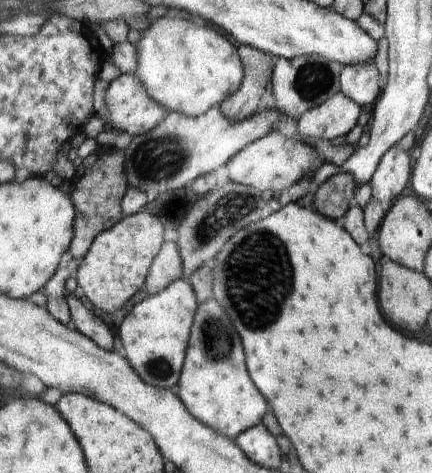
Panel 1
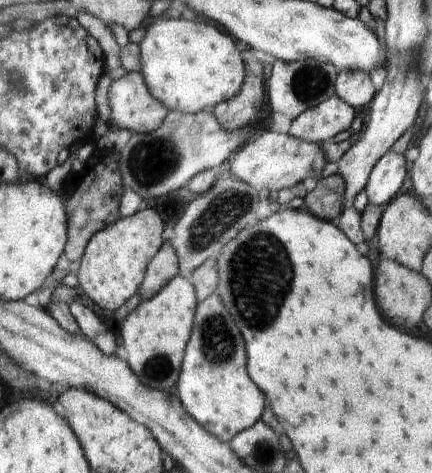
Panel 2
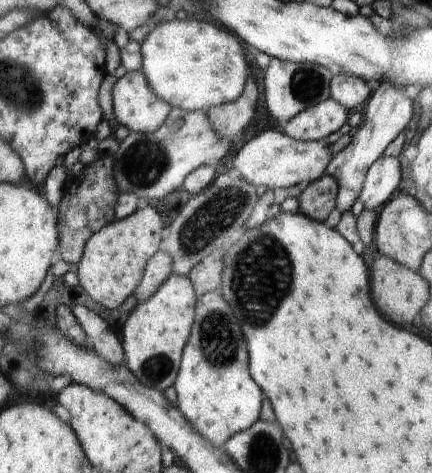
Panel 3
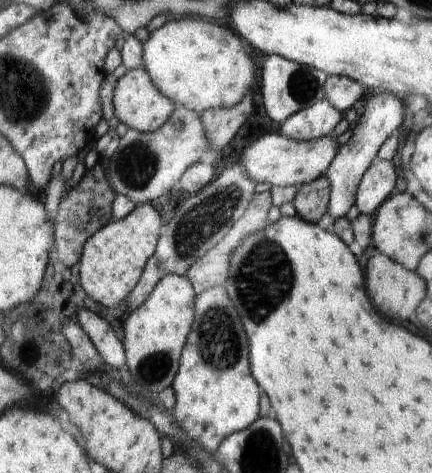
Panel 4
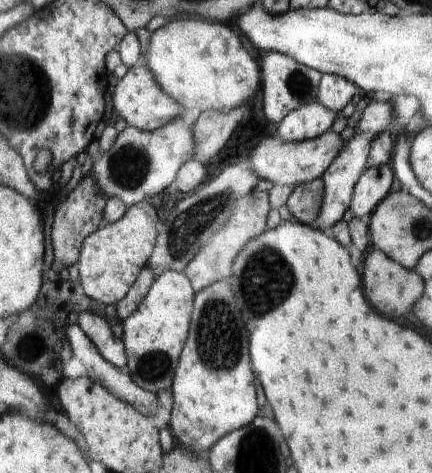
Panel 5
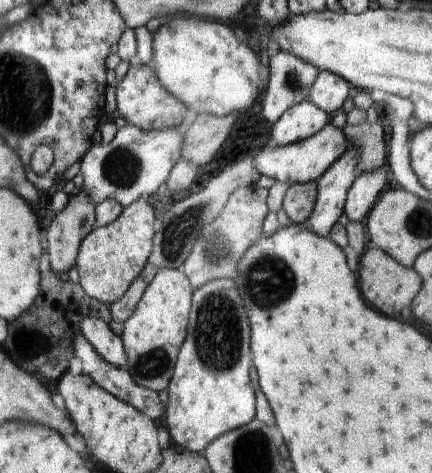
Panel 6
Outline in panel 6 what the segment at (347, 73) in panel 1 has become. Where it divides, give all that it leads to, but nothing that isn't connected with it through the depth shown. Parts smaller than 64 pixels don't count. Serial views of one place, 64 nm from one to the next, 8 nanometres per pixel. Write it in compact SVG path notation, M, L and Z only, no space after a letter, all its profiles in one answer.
M319 71L308 101L332 117L348 98L349 87L349 82L342 77L328 71Z

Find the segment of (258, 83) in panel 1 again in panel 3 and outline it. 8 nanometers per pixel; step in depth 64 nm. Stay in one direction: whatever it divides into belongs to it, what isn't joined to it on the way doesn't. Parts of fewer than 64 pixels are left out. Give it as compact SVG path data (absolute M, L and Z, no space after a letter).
M250 74L243 94L240 98L236 98L236 102L212 106L206 110L208 120L216 134L222 140L231 141L232 138L238 138L238 132L243 132L254 118L258 98L260 94L258 94L256 80Z

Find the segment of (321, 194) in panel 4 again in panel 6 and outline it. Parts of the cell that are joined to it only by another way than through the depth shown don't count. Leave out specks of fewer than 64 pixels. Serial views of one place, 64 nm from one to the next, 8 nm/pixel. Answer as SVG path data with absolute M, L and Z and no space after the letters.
M317 181L292 183L283 200L283 208L293 224L308 222L317 201Z

